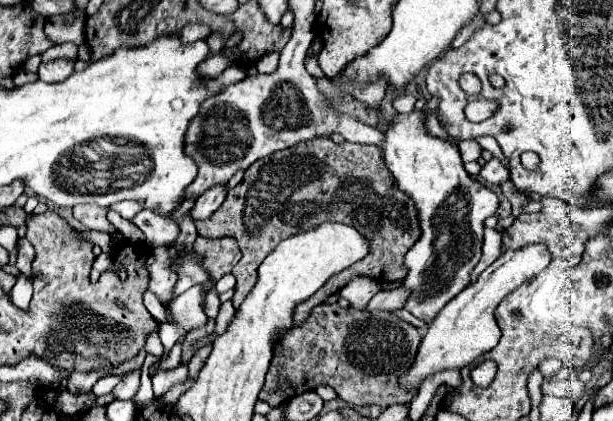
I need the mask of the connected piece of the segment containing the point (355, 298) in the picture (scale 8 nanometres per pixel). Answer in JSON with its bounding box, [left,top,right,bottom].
[339,276,381,310]

